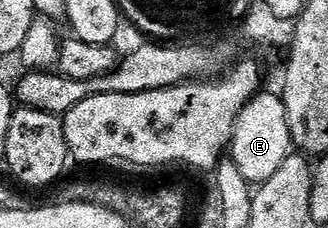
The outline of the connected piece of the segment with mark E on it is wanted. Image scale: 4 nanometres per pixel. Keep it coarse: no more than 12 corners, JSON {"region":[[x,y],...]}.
{"region":[[277,93],[244,104],[228,158],[250,184],[292,152]]}

